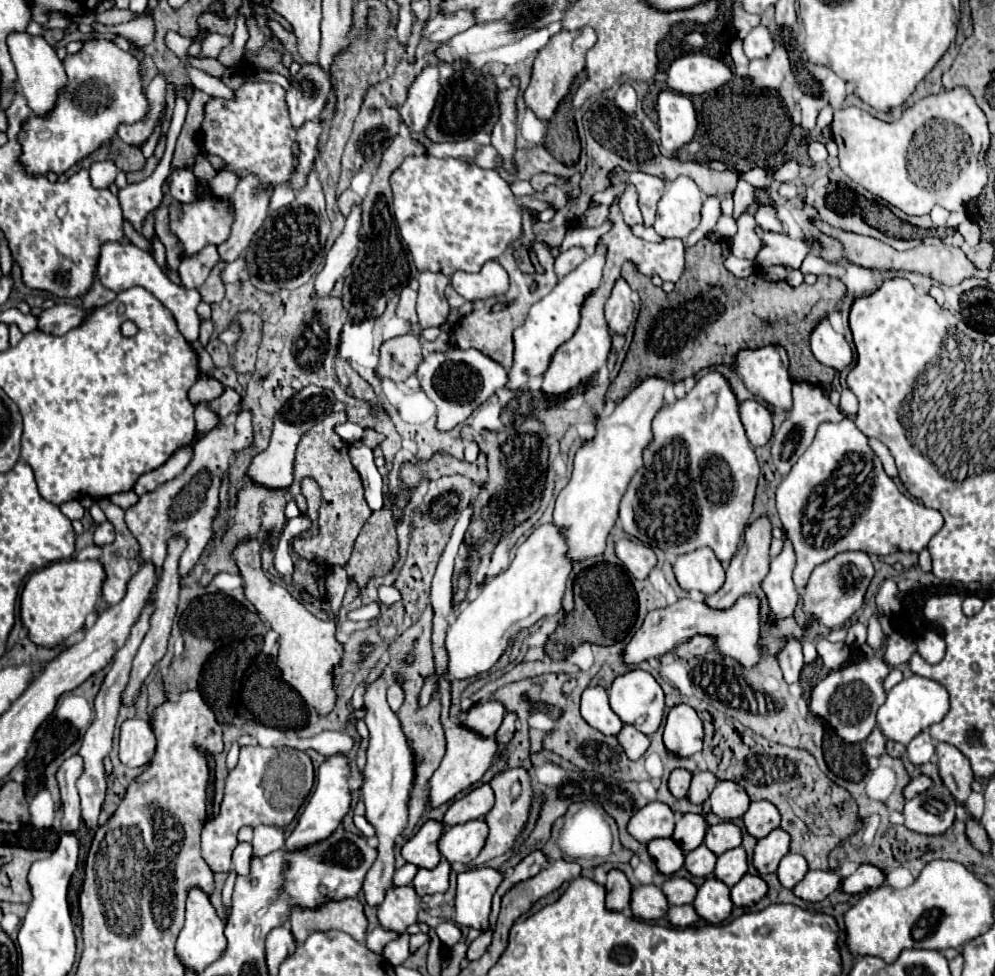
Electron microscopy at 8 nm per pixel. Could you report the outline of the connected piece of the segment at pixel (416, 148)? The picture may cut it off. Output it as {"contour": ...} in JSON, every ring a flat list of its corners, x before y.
{"contour":[[397,135,389,149,383,153,383,159,377,167,377,173,373,175,373,181,367,189,365,201,361,205,361,215,363,215,363,249,359,249,353,265,351,265,351,275,345,279,343,285,343,309,347,313,349,323,365,321,365,319,377,319,383,315,385,305,389,301,389,291,401,293,401,289,407,285,411,277,411,263,407,259,407,245,403,245,403,239,399,237,399,227,395,225,395,217,391,213,391,185,389,177,393,169,397,169,405,157,409,155,425,155,427,149,423,143]]}

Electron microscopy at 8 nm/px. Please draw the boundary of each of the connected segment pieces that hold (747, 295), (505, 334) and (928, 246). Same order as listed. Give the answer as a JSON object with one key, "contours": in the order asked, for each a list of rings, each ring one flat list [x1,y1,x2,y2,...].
{"contours":[[[701,239,697,245,687,249,685,251,685,273,677,281,673,293,665,293,661,287,655,287,651,283,651,277,639,273,635,269,635,265,631,265,629,261,623,265,623,277,641,297,641,311,639,311,639,317,635,323,633,343,627,351,627,357,621,365,619,375,609,385,605,403,627,397,627,393,631,393,631,389,635,389,635,385,639,385,647,377,663,377,665,381,677,383,687,377,693,377,697,371,701,371,705,367,713,367,713,365,731,367,737,359,739,349,759,349,763,345,779,345,787,351,789,377,793,383,825,385,825,383,833,381,835,369,827,369,819,361,815,361,815,357,809,349,809,335,811,335,811,329,815,329,815,325,819,325,819,321,823,317,827,317,837,307,837,303,845,297,845,293,847,293,845,283,835,277,821,275,821,277,817,277,815,285,803,283,799,287,791,287,787,281,765,281,763,271,759,267,751,273,751,277,739,279,725,269,723,261,725,261,727,251,729,251,729,241,717,243,717,241,709,241,709,239]],[[523,213,523,237,521,237,521,243,531,249,531,251,543,251,543,261,539,261,543,265,543,273,541,271,535,271,535,273,523,273,519,267,517,267,517,261,515,257,511,255,511,247,497,259,503,269,509,273,509,279,511,279,511,289,503,295,503,297,493,297,493,299,485,299,481,301,481,307,475,307,469,315,461,317,455,325,455,337,457,337,457,345,461,349,479,349,481,353,485,353,487,357,495,359,497,363,501,363,505,369,511,369,513,365,513,331,523,325,527,313,529,313,529,307,533,303,537,303,541,297,545,297,557,283,557,275,555,275,555,269,553,269,553,255,551,255,551,247,547,243,541,243,541,241,535,241,535,235,533,235,533,221,529,217,529,213]],[[817,223,819,231,823,231,825,235,831,235,835,239,841,241,843,245,843,257,853,263,853,265,861,265,861,267,869,267,869,269,881,269,881,271,911,271,911,273,921,273,927,275,943,285,957,285,967,277,973,277,977,273,977,269,971,265,971,261,965,257,965,253,959,247,953,247,941,241,938,237,928,237,917,247,907,249,907,251,897,251,893,247,889,247,887,243,881,243,873,237,865,237,865,235,855,235,855,233,845,233,841,229]]]}

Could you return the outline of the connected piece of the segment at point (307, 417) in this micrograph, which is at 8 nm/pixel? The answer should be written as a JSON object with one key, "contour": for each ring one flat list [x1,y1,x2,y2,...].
{"contour":[[307,385,303,391,299,391,293,399,289,399,283,409,277,413,275,417,275,427,273,427,273,437,269,447,259,453,251,467,249,467,249,477,269,489,277,489,277,487,289,487,293,481,293,463,295,463,295,451,299,441,303,439,303,433,307,433,307,429,311,429,315,425,315,421,325,419,331,409,333,409,335,397,329,389,321,389,317,385]]}

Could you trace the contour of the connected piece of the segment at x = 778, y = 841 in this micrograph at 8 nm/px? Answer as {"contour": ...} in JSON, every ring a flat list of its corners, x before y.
{"contour":[[773,829,767,837,759,839,753,851,753,867,759,875,775,873,779,861,789,853,791,837,783,829]]}

